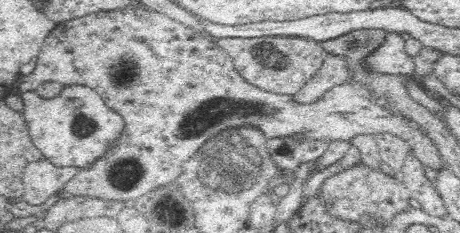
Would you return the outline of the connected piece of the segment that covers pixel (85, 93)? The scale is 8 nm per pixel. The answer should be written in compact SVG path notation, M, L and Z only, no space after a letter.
M85 85L63 86L62 92L56 97L42 97L35 93L34 88L28 88L26 93L22 93L22 99L24 99L24 119L28 123L32 143L54 165L62 167L75 165L79 169L90 165L94 159L106 153L106 145L114 141L124 129L124 119L105 104L100 94Z

